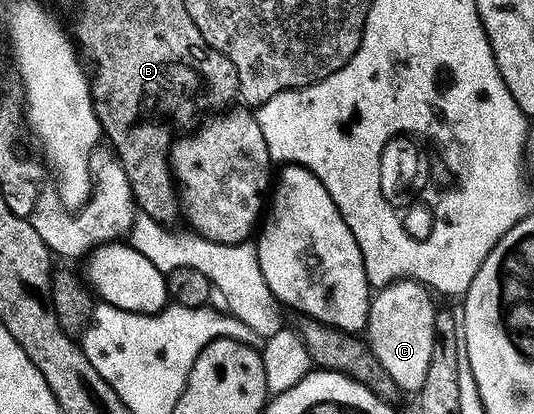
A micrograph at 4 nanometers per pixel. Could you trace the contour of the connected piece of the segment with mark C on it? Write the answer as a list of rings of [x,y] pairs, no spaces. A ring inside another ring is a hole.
[[[395,280],[379,289],[371,297],[368,306],[368,322],[366,325],[366,343],[372,352],[372,359],[382,366],[386,374],[395,382],[397,389],[409,388],[413,394],[419,393],[426,382],[427,370],[430,367],[430,358],[434,347],[434,320],[438,311],[438,304],[432,301],[433,293],[427,284],[420,284],[417,280]]]

